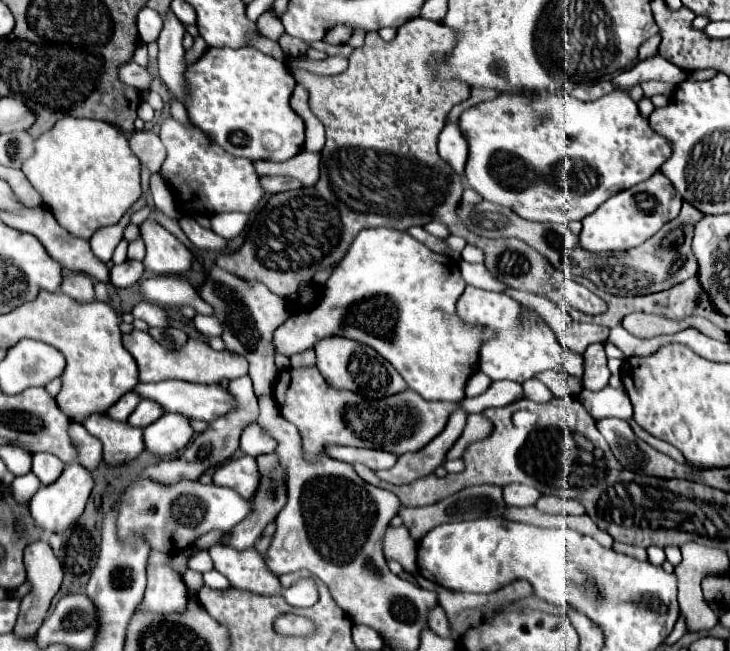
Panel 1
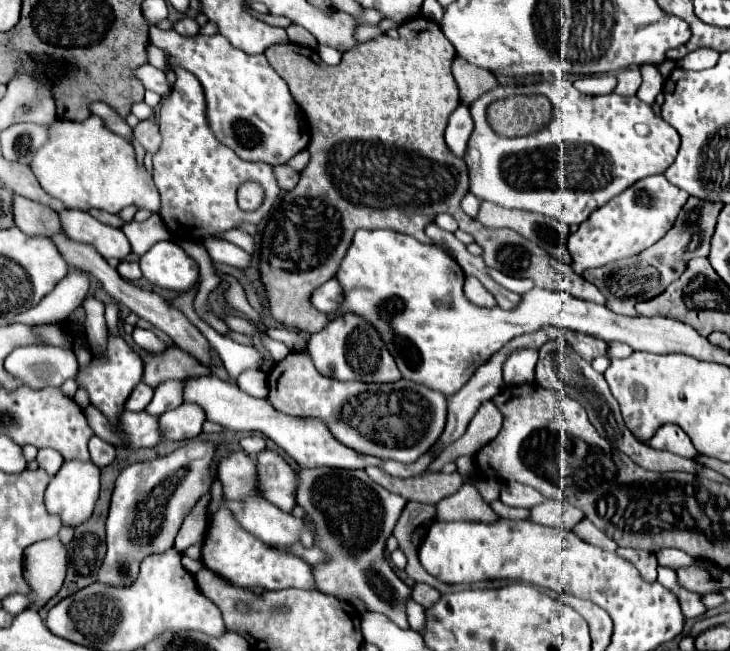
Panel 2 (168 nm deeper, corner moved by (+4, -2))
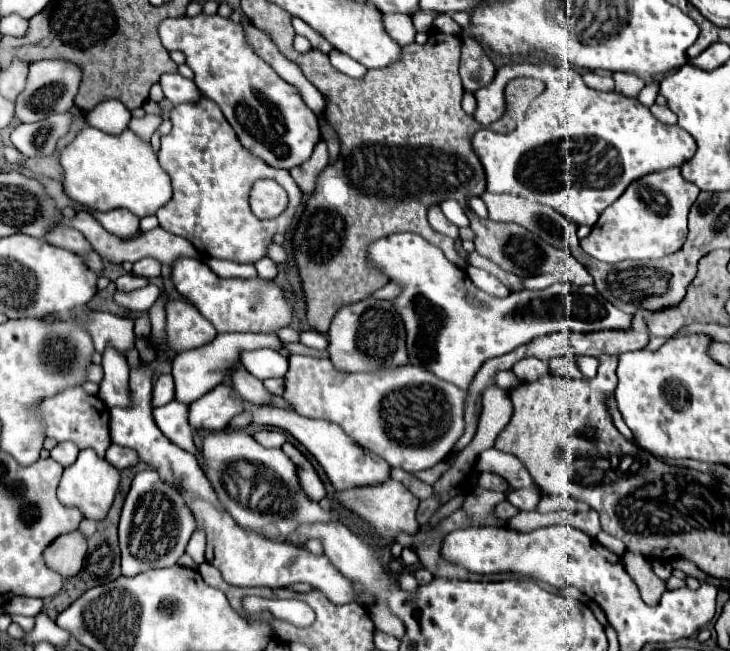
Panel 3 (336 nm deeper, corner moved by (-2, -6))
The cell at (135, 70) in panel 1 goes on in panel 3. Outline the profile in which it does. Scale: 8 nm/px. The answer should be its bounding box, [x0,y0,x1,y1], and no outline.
[159,73,201,105]

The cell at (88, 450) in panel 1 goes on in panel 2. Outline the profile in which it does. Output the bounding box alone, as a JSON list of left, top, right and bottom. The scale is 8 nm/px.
[89,437,117,467]

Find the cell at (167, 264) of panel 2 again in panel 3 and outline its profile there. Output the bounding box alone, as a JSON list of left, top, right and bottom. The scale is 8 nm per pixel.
[171,257,291,333]

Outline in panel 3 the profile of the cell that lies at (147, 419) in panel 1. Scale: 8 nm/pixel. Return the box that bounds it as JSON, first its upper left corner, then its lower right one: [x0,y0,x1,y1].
[173,333,281,403]

